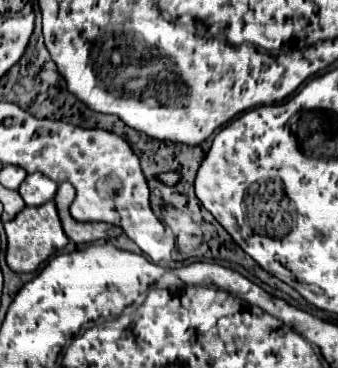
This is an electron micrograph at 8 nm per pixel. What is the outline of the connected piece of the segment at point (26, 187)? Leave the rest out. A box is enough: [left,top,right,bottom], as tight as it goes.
[18,172,58,206]

